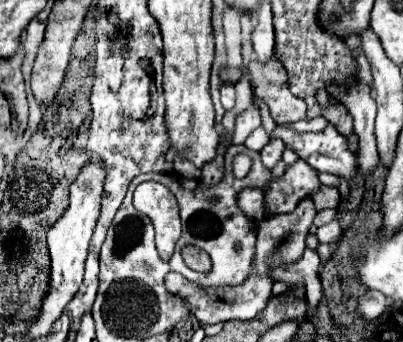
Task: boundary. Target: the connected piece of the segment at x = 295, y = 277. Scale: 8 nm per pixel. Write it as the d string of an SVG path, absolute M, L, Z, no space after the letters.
M306 248L302 258L284 264L278 270L270 272L274 280L282 280L288 286L306 286L306 300L308 300L308 316L316 314L318 304L322 300L322 286L320 286L320 258L314 250Z

